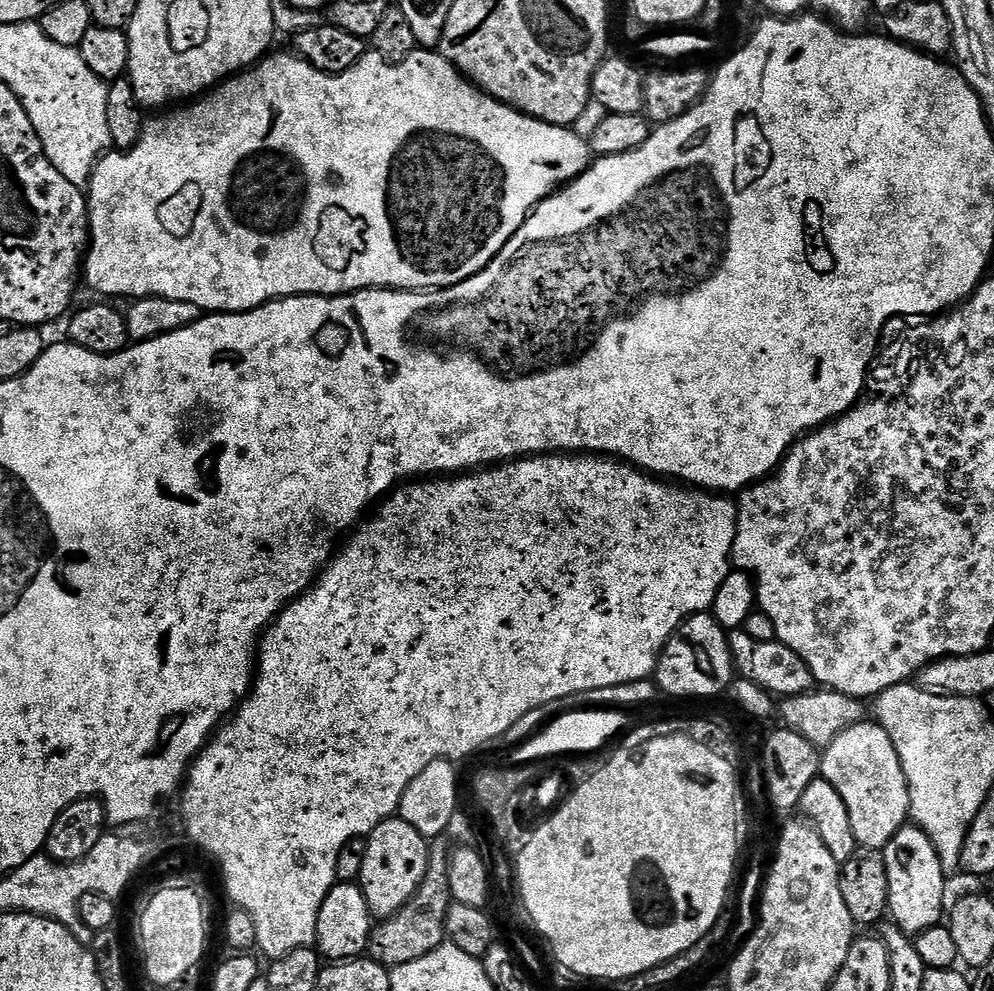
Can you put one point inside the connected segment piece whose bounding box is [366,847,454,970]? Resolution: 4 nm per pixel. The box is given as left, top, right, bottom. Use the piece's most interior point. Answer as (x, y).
(418, 928)

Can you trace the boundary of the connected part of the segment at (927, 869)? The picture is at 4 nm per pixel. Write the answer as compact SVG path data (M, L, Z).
M915 826L900 828L898 834L894 834L892 841L882 849L882 855L890 878L888 916L891 923L913 938L941 923L946 916L946 877L942 870L942 862L938 858L938 850L934 850L926 833Z

